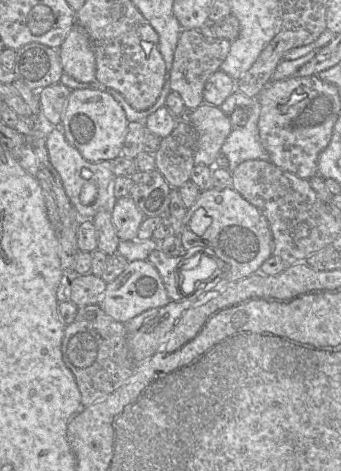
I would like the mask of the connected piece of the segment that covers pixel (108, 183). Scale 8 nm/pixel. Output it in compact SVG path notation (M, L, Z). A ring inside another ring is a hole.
M50 127L46 132L46 146L50 161L58 172L65 192L81 219L92 219L102 210L110 210L117 198L114 196L114 180L112 161L89 162L68 142L61 127Z

